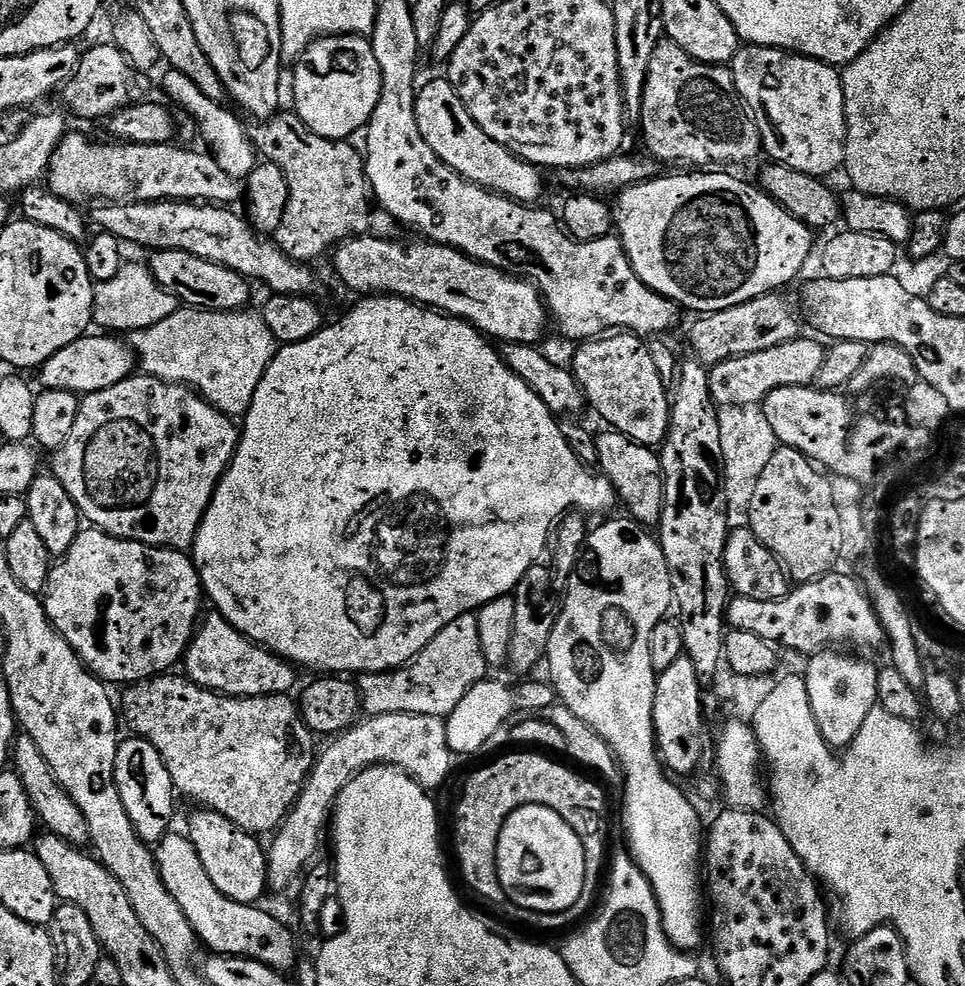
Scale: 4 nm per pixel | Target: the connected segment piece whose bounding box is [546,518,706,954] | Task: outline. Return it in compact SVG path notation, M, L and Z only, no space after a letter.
M623 518L624 520L608 520L605 524L600 524L597 528L593 527L589 531L586 541L586 551L583 553L582 559L577 563L575 572L572 573L567 585L566 595L564 598L564 609L561 610L559 618L556 619L554 626L554 634L550 634L550 642L548 643L548 655L546 657L546 669L552 677L550 683L556 689L556 695L559 703L564 704L570 710L574 710L574 714L578 714L578 718L582 718L582 722L586 722L586 726L590 726L597 734L612 748L612 752L620 761L622 769L622 785L624 784L624 828L628 831L628 844L630 855L635 860L637 866L642 870L642 874L650 882L650 886L656 895L656 901L660 907L660 917L662 918L662 926L664 932L668 936L668 941L679 948L681 952L689 954L695 953L696 947L706 940L706 892L702 887L702 827L700 824L700 816L687 800L683 787L675 779L670 778L661 759L659 751L656 747L656 726L654 724L654 696L656 694L656 677L657 672L654 670L654 662L650 662L650 634L654 630L654 626L658 626L658 622L665 619L669 615L668 607L671 609L674 604L672 595L672 579L670 578L670 570L666 562L666 554L662 550L659 539L655 535L652 536L647 527L639 524L631 518Z

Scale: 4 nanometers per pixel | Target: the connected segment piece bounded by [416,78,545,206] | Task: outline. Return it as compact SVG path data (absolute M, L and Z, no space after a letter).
M446 78L432 80L417 91L416 117L418 130L422 130L422 138L426 138L430 150L434 150L434 154L438 154L438 158L442 158L442 162L446 162L446 166L453 168L459 176L509 200L517 200L519 204L532 206L539 201L536 199L544 192L545 173L482 131L478 122L470 118L462 98L458 98L454 86Z

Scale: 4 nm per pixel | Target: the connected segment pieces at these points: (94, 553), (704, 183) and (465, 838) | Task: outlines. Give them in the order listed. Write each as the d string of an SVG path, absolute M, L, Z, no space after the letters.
M88 526L78 533L68 552L53 567L43 601L49 622L62 633L68 645L77 652L81 660L84 661L84 667L92 675L100 677L108 686L113 686L112 684L131 686L151 680L153 676L171 673L175 669L172 667L175 664L177 667L183 661L188 648L192 644L192 637L196 635L196 629L201 623L202 611L200 612L200 607L206 604L206 597L204 595L204 586L200 582L200 571L196 569L196 564L187 551L174 548L154 548L151 544L123 540L117 536L112 536L108 532L103 532L98 527Z
M692 170L689 176L663 176L663 174L657 175L655 178L651 180L647 180L645 184L634 184L630 188L625 188L623 192L619 193L615 197L614 200L614 228L618 233L618 239L621 244L624 245L624 249L628 251L628 261L632 263L632 268L638 274L638 278L641 282L644 283L646 287L650 290L654 290L660 296L667 296L668 299L673 300L677 306L681 309L687 310L689 308L690 311L696 312L695 314L707 314L709 312L717 312L718 310L726 310L730 306L738 306L742 302L750 302L754 298L758 298L759 296L767 296L770 292L780 292L784 290L784 287L787 286L788 283L791 282L792 279L795 278L796 275L799 274L800 271L803 270L804 267L808 264L808 259L813 259L814 256L814 248L812 252L812 236L814 236L813 229L809 228L808 225L803 224L798 218L794 218L790 215L789 212L786 211L783 206L780 205L776 200L773 200L771 196L768 195L767 192L761 190L755 183L747 184L744 180L739 180L736 176L731 176L731 171L728 170Z
M536 750L512 751L516 752L478 769L464 784L460 805L456 808L456 860L460 863L460 872L472 892L480 888L480 872L484 872L484 868L492 868L492 852L498 854L498 838L510 814L514 814L514 810L522 806L546 806L572 821L576 830L587 841L588 884L584 890L584 898L579 906L574 906L574 910L565 912L568 916L576 916L576 912L583 912L588 916L584 911L584 904L588 904L588 900L597 903L597 891L602 888L600 871L603 868L605 871L606 868L604 847L608 844L608 800L599 788L601 785L595 779L581 774L575 767L567 768L556 761L559 759Z

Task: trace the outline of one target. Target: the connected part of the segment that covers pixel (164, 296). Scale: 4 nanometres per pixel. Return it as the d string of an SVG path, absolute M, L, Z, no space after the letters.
M125 263L118 270L118 274L114 274L114 278L99 281L95 290L92 318L95 327L108 334L131 334L146 330L162 322L162 318L170 318L170 314L179 312L182 307L180 301L155 280L147 263Z

